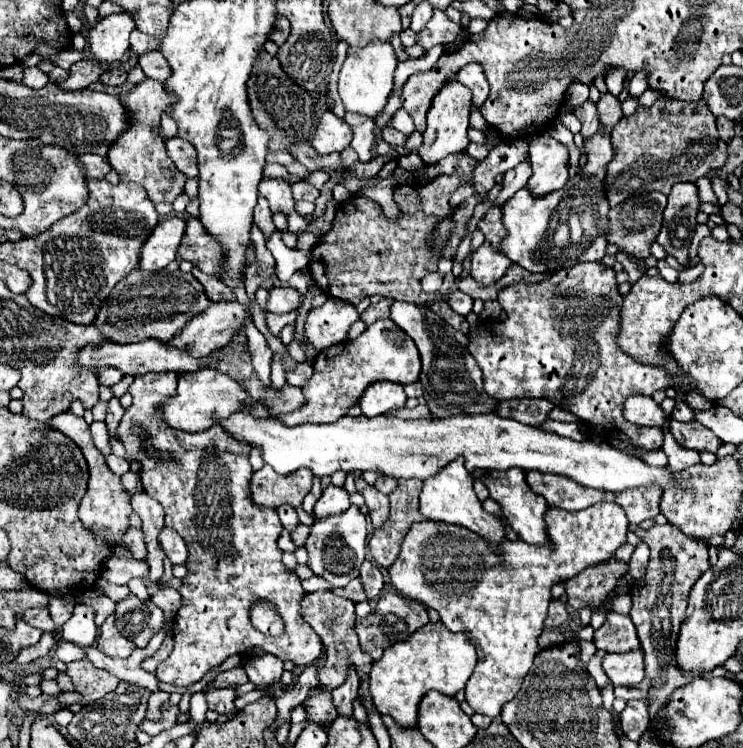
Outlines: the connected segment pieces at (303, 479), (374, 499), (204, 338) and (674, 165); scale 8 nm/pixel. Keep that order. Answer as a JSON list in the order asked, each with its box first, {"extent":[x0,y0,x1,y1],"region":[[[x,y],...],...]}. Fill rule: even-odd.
[{"extent":[251,464,313,508],"region":[[[265,464],[265,468],[255,472],[251,478],[251,498],[257,506],[265,508],[279,508],[281,504],[299,508],[311,490],[311,480],[313,474],[307,468],[289,476],[279,476],[271,466]]]},{"extent":[357,478,389,530],"region":[[[357,478],[357,490],[365,498],[365,504],[367,504],[369,516],[371,516],[373,530],[377,530],[379,526],[383,526],[383,522],[387,522],[389,498],[385,494],[381,494],[375,486],[369,486],[363,478]]]},{"extent":[167,302,249,358],"region":[[[235,302],[211,304],[203,314],[197,314],[167,342],[167,346],[177,350],[187,350],[195,358],[203,358],[215,350],[221,350],[231,342],[231,338],[241,330],[249,312]]]},{"extent":[605,98,727,206],"region":[[[659,98],[651,108],[637,108],[637,112],[629,118],[619,120],[619,124],[611,132],[611,146],[615,146],[615,158],[607,164],[605,186],[609,206],[617,206],[629,196],[645,194],[645,192],[661,192],[669,194],[675,182],[695,182],[703,178],[709,170],[723,168],[727,162],[727,144],[719,138],[715,128],[715,116],[707,108],[703,100],[699,102],[681,102]]]}]

